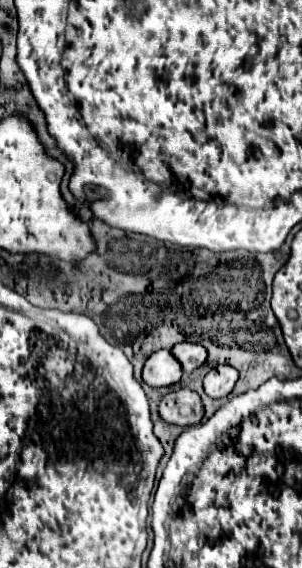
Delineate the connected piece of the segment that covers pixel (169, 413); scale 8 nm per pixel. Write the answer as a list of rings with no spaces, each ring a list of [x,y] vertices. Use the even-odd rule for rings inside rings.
[[[177,389],[167,393],[159,403],[159,415],[171,425],[197,425],[203,419],[203,405],[195,391]]]

